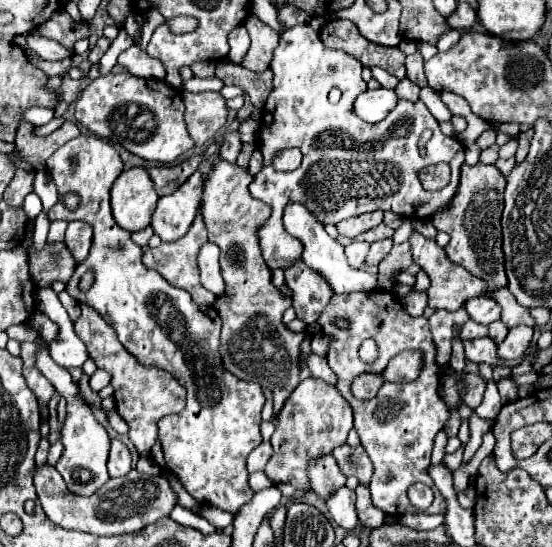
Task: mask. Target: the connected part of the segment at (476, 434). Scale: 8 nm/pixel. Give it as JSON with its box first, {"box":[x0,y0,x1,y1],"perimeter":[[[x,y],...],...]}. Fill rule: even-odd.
{"box":[462,414,492,466],"perimeter":[[[476,414],[470,418],[470,442],[464,448],[462,466],[470,461],[474,456],[474,452],[478,450],[478,446],[482,444],[482,436],[492,428],[490,420],[482,420]]]}

